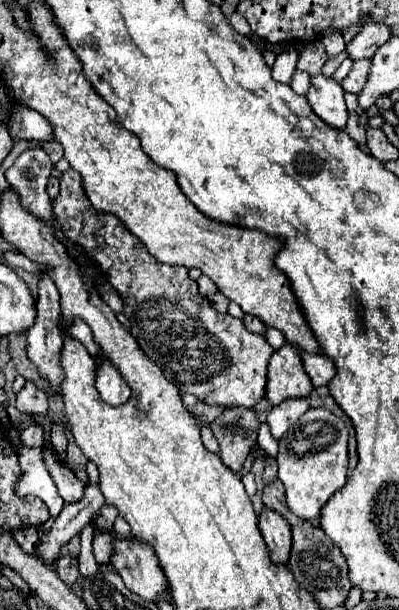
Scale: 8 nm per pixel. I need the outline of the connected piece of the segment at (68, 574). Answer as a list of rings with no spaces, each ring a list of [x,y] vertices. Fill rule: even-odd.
[[[69,554],[59,556],[59,560],[57,560],[57,564],[55,564],[55,572],[59,574],[59,578],[61,578],[69,588],[73,588],[75,580],[77,580],[77,576],[79,576],[77,560],[75,560],[73,556],[69,556]]]

